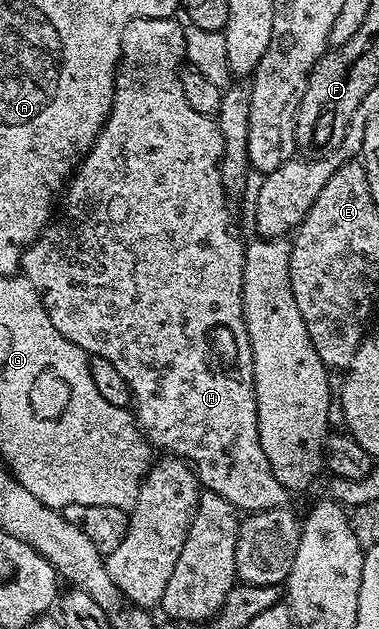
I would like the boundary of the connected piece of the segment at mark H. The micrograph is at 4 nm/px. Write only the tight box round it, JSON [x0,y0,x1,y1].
[20,17,291,511]

